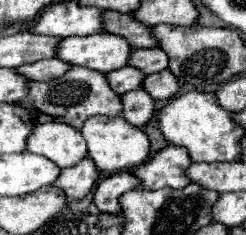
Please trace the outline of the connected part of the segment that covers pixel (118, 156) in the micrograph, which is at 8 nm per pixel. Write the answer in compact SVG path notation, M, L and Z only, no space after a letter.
M92 116L84 122L80 128L86 146L88 146L88 158L94 162L96 170L102 174L112 174L120 170L132 170L140 166L150 156L150 142L148 136L140 128L132 128L122 116Z

